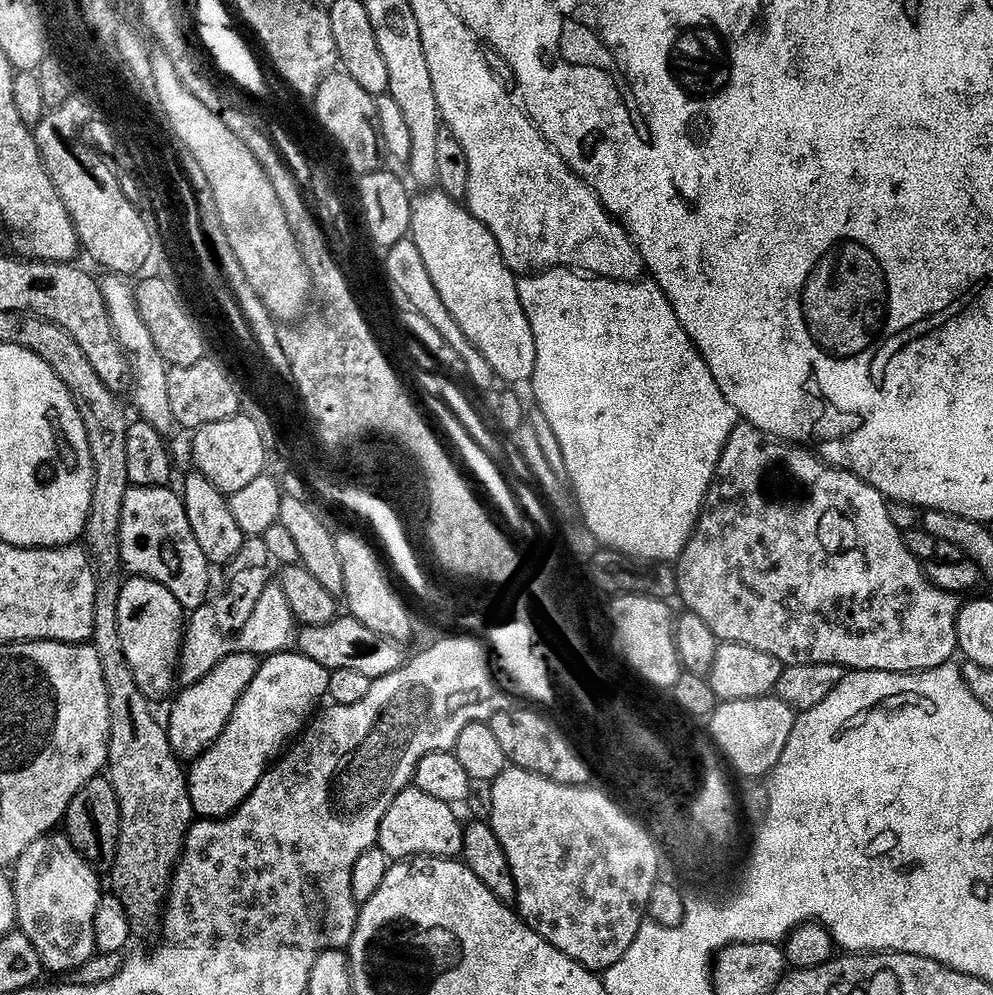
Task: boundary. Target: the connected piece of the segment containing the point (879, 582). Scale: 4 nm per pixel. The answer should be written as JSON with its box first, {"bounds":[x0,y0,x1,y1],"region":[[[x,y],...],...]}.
{"bounds":[676,422,962,673],"region":[[[747,422],[737,423],[732,441],[720,459],[712,491],[704,501],[700,523],[696,525],[692,541],[684,547],[684,553],[678,561],[676,577],[679,599],[684,599],[684,604],[688,607],[685,609],[691,615],[702,618],[702,622],[710,626],[717,641],[750,646],[763,654],[773,655],[778,662],[790,668],[836,664],[851,671],[890,673],[925,672],[931,668],[940,668],[953,659],[952,655],[957,655],[956,617],[960,615],[962,604],[961,601],[956,601],[959,599],[955,593],[942,591],[932,584],[925,565],[920,565],[919,558],[908,549],[899,526],[892,521],[892,512],[888,507],[889,501],[878,490],[874,490],[874,486],[852,472],[824,463],[815,451],[796,442],[781,442],[765,436]]]}

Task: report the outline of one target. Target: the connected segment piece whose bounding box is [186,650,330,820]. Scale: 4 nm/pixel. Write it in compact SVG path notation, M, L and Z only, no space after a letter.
M298 650L280 652L277 656L267 657L261 663L254 682L244 692L216 745L209 752L204 753L199 760L193 761L189 767L192 769L187 769L190 808L197 817L206 820L222 820L248 801L264 776L280 757L285 755L289 745L307 729L310 721L317 715L321 707L320 699L328 696L329 675L328 669L318 666L314 658L305 656Z

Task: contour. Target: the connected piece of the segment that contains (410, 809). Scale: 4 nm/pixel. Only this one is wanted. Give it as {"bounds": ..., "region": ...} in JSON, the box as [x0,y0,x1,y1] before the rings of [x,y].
{"bounds":[378,786,465,862],"region":[[[414,786],[402,790],[398,798],[394,798],[394,806],[386,810],[386,818],[380,823],[380,839],[378,847],[388,855],[389,860],[399,862],[413,858],[456,858],[464,851],[464,829],[465,825],[460,824],[456,817],[457,809],[446,802],[438,802],[438,798],[430,798],[430,794],[422,794]]]}

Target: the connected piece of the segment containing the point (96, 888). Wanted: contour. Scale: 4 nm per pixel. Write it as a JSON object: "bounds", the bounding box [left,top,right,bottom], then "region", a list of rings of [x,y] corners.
{"bounds":[11,834,106,974],"region":[[[67,834],[56,835],[40,836],[38,842],[34,842],[34,846],[30,846],[30,850],[26,850],[26,854],[22,854],[22,858],[18,858],[14,866],[11,882],[16,899],[16,923],[19,931],[24,932],[26,938],[30,938],[30,942],[34,942],[49,973],[75,974],[97,955],[94,918],[98,914],[98,906],[106,892],[105,889],[100,889],[101,873],[76,849],[71,838]]]}

